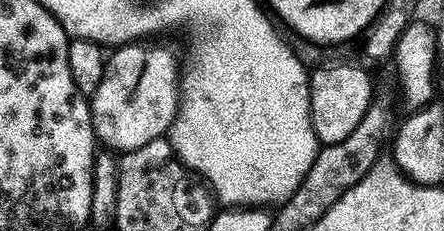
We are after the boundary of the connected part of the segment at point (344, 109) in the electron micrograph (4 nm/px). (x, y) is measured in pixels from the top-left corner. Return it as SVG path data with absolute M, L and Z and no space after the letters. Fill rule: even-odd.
M336 63L333 67L317 66L309 72L310 120L319 144L339 143L360 125L364 113L375 98L370 75L362 65Z

